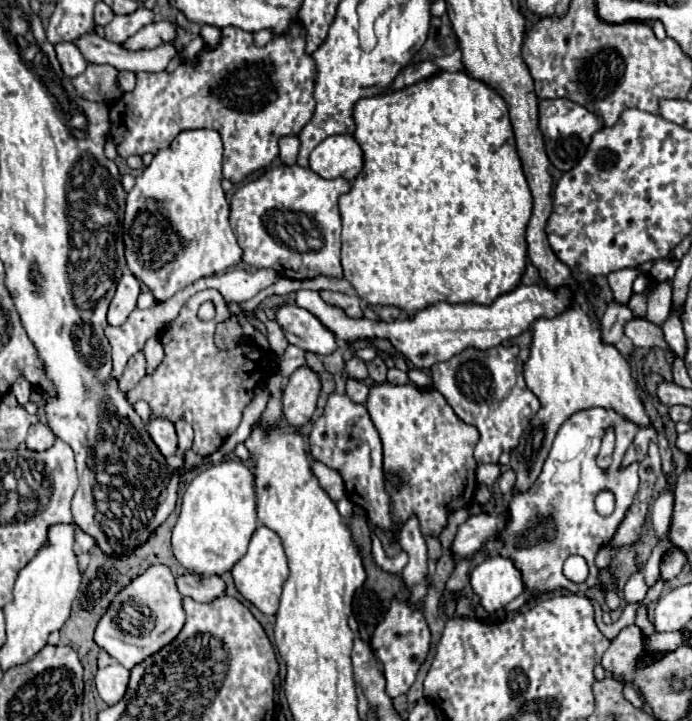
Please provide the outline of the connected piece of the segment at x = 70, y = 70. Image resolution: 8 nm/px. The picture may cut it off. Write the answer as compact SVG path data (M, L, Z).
M57 43L55 51L57 51L57 59L61 63L61 69L67 77L77 77L79 73L85 71L87 61L73 43Z

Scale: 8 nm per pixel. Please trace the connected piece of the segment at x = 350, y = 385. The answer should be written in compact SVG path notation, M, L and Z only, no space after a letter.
M347 379L345 383L345 389L347 389L347 395L355 401L355 403L365 403L367 399L367 393L369 393L369 387L363 383L363 381L355 381L355 379Z

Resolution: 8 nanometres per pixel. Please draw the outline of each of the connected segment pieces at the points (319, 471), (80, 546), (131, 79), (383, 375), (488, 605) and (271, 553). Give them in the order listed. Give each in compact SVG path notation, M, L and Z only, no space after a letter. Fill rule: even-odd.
M313 461L313 473L315 473L315 477L317 477L319 483L321 483L321 487L327 491L327 495L329 495L333 501L339 501L341 497L345 497L343 479L339 477L337 471L325 467L325 465L319 463L319 461Z
M77 529L77 535L75 535L75 551L77 553L83 553L83 551L89 551L93 545L95 545L93 537L87 535L81 529Z
M119 71L117 73L117 89L121 93L129 93L135 87L135 73L131 71Z
M375 357L371 363L369 363L369 377L375 381L375 383L383 383L387 379L387 365L381 357Z
M491 557L491 559L485 559L483 563L479 563L471 571L471 589L479 597L481 607L485 611L493 613L497 609L503 609L507 603L511 603L515 597L519 597L523 593L523 581L521 581L521 573L515 569L511 559Z
M263 525L253 533L245 557L241 557L231 569L231 577L233 577L237 591L265 615L277 613L281 587L283 587L283 581L287 579L287 573L289 573L287 557L285 557L283 543L281 543L279 535L275 531L263 527Z

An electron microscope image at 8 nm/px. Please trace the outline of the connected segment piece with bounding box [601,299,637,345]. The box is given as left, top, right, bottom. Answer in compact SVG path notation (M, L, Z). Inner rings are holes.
M615 299L607 305L607 311L601 319L601 329L603 329L603 341L615 345L623 337L625 325L635 319L637 315L623 303L617 303Z

